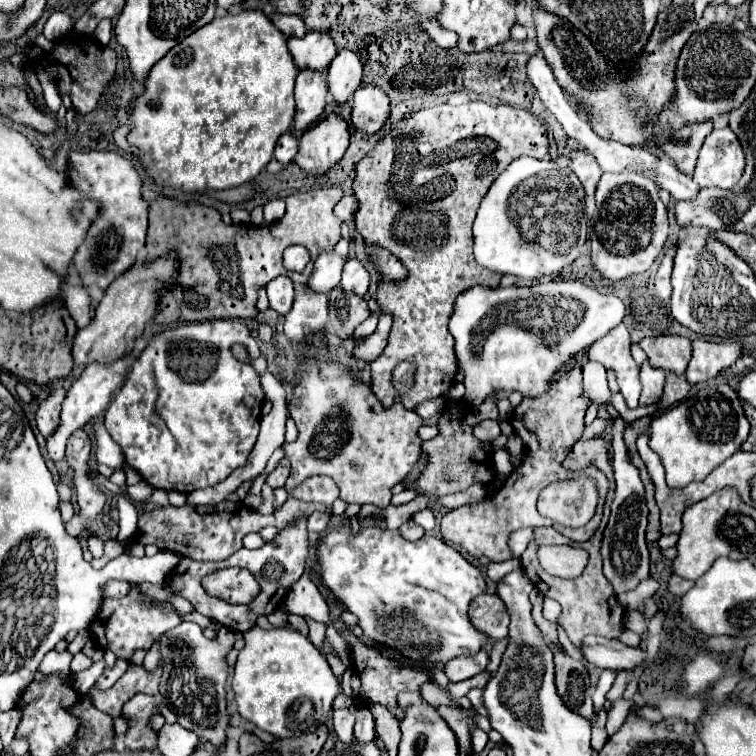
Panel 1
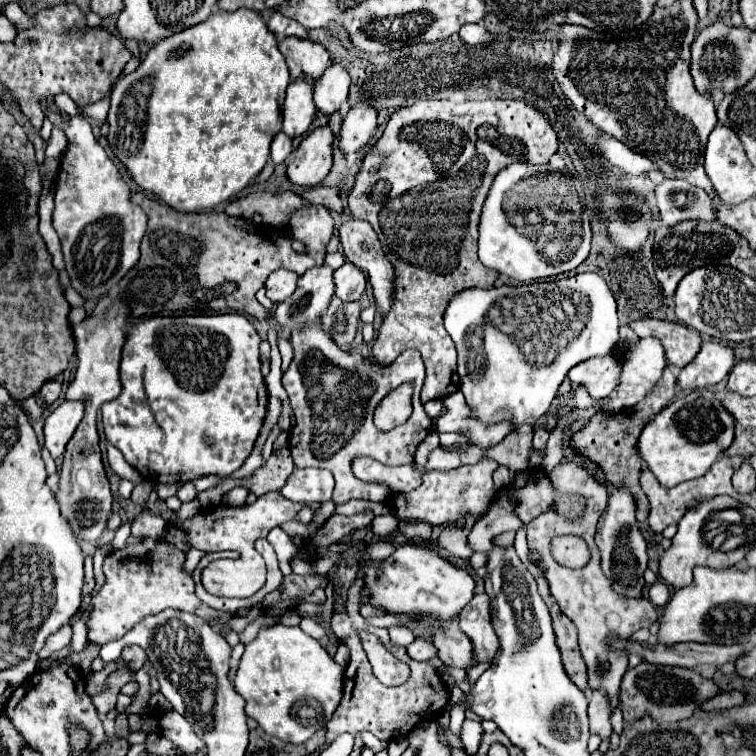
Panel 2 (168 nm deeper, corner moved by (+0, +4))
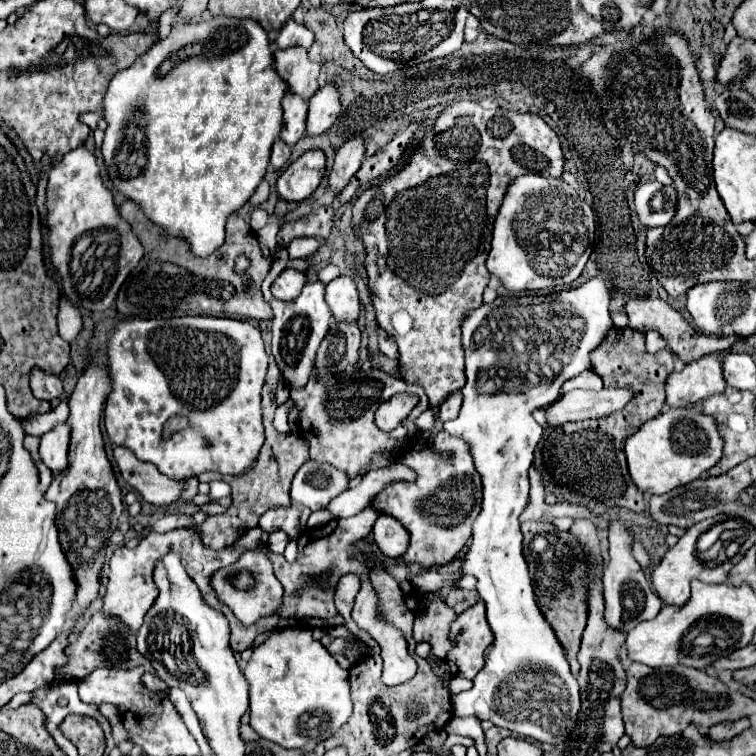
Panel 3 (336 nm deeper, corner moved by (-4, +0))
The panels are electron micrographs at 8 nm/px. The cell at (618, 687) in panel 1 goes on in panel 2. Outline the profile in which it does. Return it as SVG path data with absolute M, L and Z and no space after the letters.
M592 690L590 696L590 706L588 706L588 716L590 716L590 730L600 734L600 738L610 738L612 726L610 726L610 698L604 690Z

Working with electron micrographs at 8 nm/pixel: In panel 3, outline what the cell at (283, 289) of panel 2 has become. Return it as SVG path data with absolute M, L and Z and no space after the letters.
M286 268L270 286L270 292L276 300L294 300L302 286L306 284L306 274L298 272L294 268Z

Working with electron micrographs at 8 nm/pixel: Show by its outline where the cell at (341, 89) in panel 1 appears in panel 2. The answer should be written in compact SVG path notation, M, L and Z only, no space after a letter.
M332 64L318 80L314 88L314 102L320 114L334 114L348 98L350 76L340 64Z

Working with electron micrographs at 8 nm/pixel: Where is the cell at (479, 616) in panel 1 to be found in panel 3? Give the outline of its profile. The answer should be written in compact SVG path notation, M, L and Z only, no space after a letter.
M478 600L474 606L456 616L448 634L454 642L446 654L452 676L474 680L484 666L484 650L494 642L494 634L486 622L486 606Z

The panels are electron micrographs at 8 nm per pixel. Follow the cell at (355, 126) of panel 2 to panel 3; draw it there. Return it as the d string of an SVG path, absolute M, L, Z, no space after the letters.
M350 138L336 150L334 166L328 176L328 190L334 194L334 198L344 190L350 178L358 172L362 160L364 160L364 140L362 138Z

